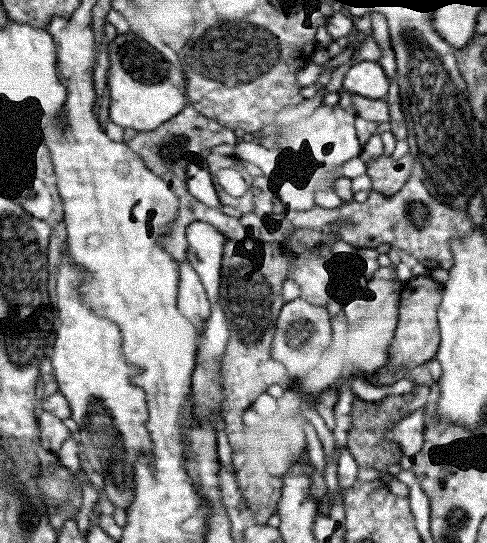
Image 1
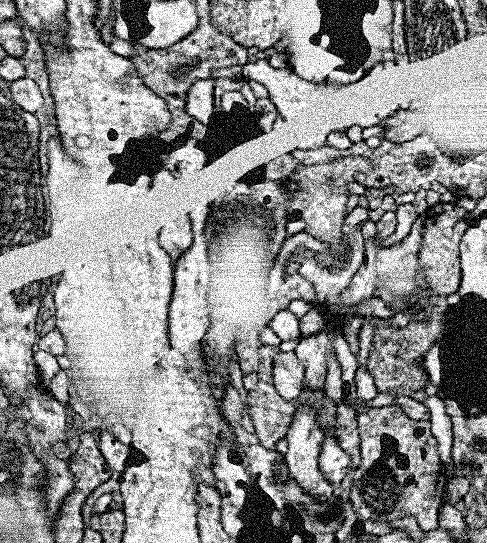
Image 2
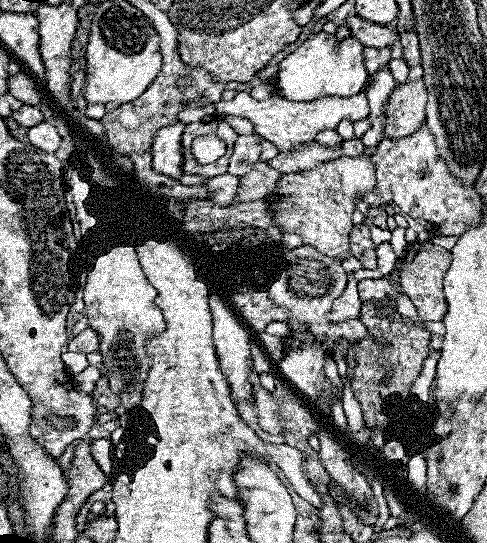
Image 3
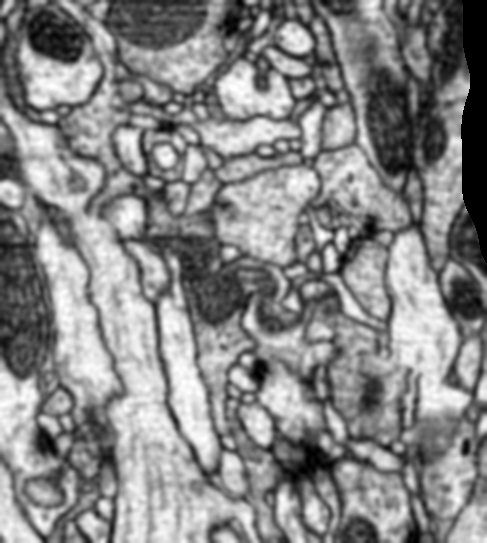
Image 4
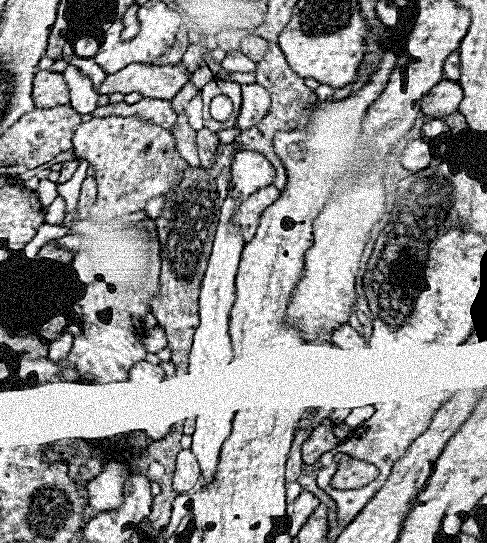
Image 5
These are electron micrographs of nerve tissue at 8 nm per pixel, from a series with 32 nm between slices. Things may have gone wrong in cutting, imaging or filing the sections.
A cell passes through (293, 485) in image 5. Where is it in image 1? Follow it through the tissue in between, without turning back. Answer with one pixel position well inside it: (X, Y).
(108, 523)

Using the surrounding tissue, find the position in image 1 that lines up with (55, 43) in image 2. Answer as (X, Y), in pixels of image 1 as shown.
(60, 137)

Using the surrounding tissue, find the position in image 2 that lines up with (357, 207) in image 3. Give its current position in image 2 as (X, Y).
(356, 190)

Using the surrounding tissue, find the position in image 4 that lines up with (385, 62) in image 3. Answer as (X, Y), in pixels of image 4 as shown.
(309, 92)

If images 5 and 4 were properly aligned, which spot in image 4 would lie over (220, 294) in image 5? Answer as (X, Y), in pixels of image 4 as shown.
(174, 342)

